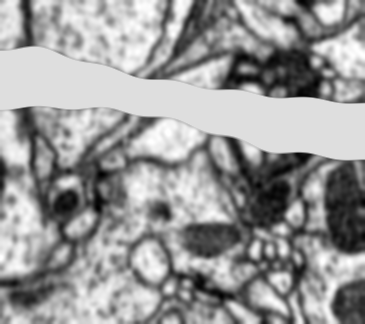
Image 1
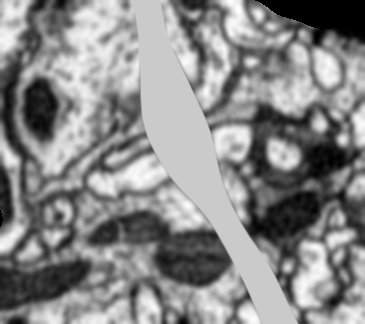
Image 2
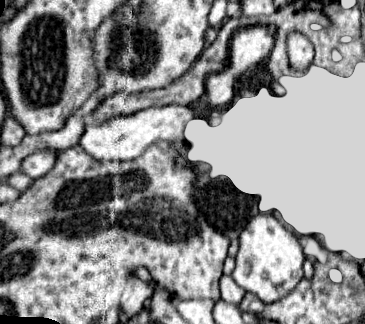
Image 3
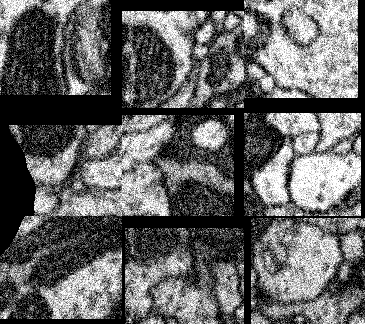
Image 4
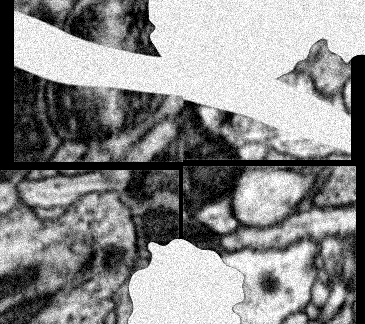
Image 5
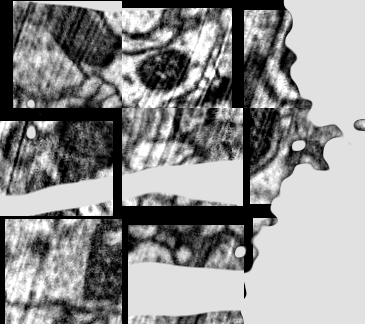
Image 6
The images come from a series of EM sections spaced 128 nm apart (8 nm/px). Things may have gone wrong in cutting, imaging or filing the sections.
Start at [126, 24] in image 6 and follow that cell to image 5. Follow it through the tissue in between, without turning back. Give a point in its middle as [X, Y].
[270, 196]

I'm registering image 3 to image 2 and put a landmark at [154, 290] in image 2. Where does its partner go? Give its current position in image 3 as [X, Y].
[140, 249]

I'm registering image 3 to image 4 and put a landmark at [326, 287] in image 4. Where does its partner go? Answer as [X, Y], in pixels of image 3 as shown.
[298, 290]

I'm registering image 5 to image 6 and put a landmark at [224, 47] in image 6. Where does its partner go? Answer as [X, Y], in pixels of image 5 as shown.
[334, 264]

